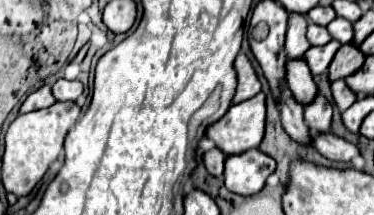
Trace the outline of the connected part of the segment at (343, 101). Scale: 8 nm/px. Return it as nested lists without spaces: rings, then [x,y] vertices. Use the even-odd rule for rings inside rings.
[[[343,79],[333,81],[333,83],[331,83],[331,91],[333,91],[333,99],[335,99],[335,103],[337,103],[339,111],[349,109],[349,105],[357,99],[357,95],[353,95],[353,93],[351,93],[351,89],[347,89],[347,85],[345,85],[345,81],[343,81]]]

